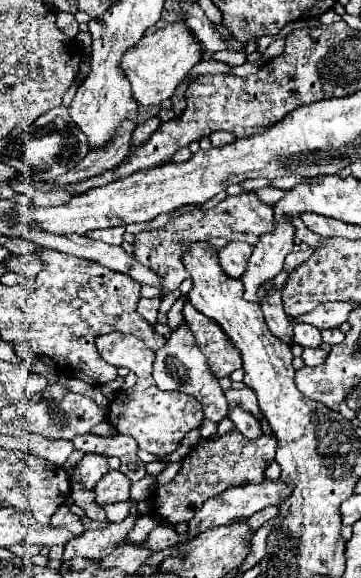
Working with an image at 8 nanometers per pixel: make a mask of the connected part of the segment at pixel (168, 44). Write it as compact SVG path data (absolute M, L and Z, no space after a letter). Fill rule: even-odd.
M184 20L166 24L154 34L144 36L136 48L126 52L120 66L132 84L132 96L142 106L154 106L168 100L174 88L188 76L192 66L200 62L200 42Z

